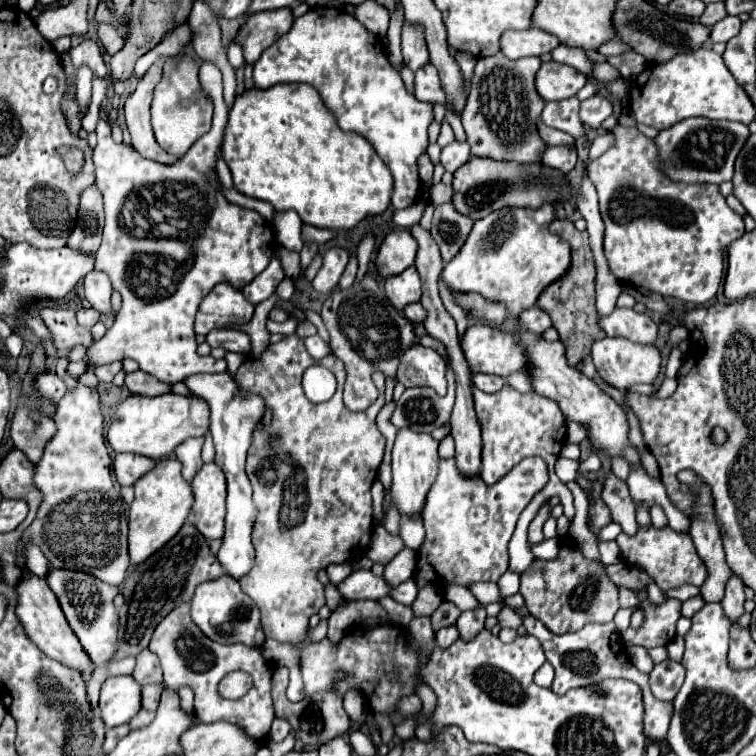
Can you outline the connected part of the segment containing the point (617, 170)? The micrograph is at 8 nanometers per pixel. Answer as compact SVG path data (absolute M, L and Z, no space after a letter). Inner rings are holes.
M617 124L609 132L615 136L615 142L603 156L591 160L591 180L599 194L601 218L605 222L605 250L611 272L625 286L639 286L665 298L671 296L693 304L709 302L723 278L725 248L745 234L743 218L727 206L717 184L673 182L663 174L655 142L637 128Z

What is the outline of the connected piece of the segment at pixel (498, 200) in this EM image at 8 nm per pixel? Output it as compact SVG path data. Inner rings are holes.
M471 158L463 168L453 174L453 206L459 214L479 220L499 210L503 206L527 206L539 208L547 202L557 202L559 198L569 196L569 182L561 172L555 172L549 166L541 164L517 164L517 162L499 162L487 158Z

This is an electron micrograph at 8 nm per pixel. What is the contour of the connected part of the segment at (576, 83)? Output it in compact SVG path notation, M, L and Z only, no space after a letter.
M553 60L543 62L537 72L537 78L535 78L537 92L545 102L571 98L585 84L587 84L587 78L581 72L577 72L575 68L571 68L567 64L559 64Z

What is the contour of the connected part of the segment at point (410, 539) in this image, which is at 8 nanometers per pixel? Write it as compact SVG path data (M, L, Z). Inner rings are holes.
M401 514L399 538L403 540L405 548L411 548L411 550L417 550L423 544L425 530L423 530L423 522L421 522L421 518L417 514L413 518L407 518L407 516Z

